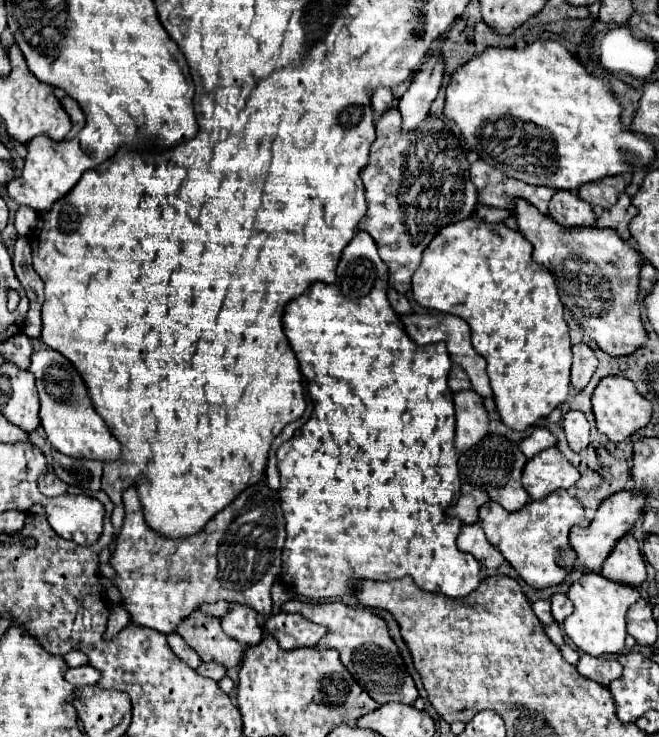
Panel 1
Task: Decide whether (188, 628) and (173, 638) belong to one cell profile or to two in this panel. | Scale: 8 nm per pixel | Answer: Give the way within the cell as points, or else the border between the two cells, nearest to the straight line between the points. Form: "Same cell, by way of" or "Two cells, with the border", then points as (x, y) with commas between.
Two cells, with the border (176, 631), (199, 654), (202, 661)

